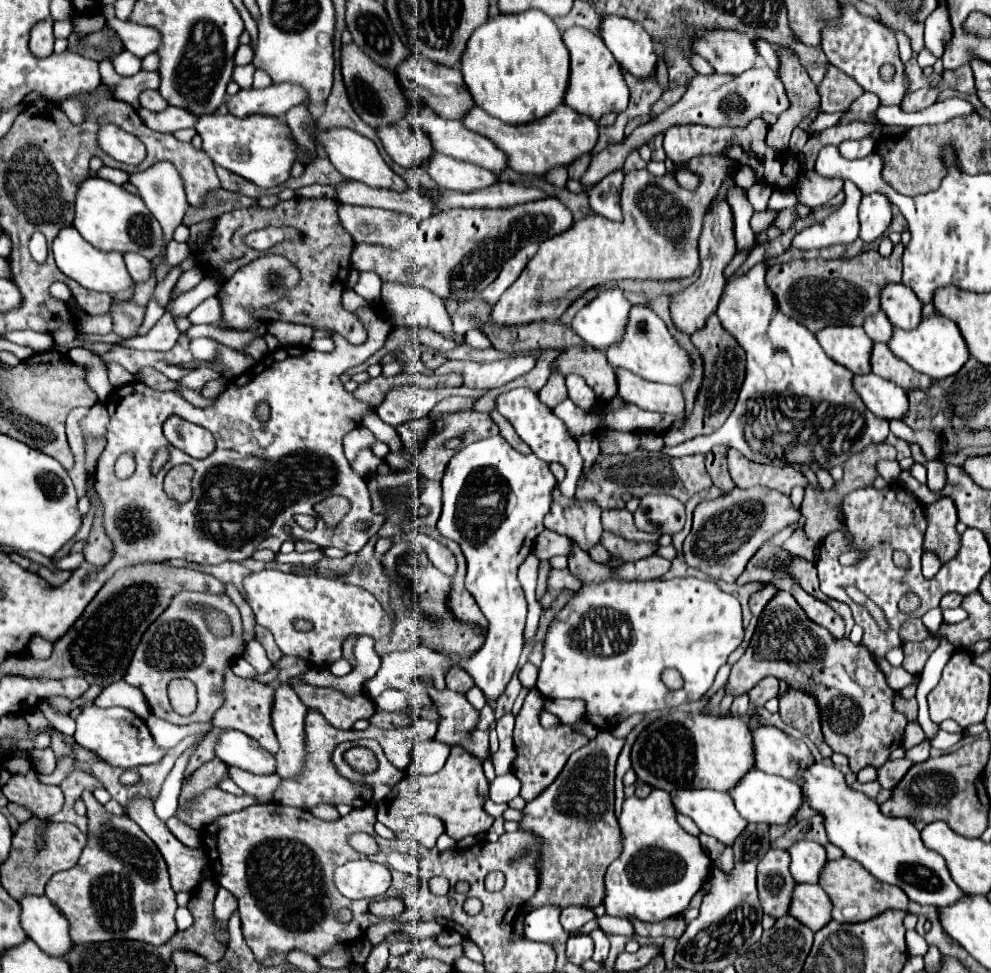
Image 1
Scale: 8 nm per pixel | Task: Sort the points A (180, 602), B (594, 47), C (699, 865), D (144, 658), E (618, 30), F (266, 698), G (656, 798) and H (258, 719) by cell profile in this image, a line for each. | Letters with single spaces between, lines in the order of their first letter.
A D
B
C G
E
F H

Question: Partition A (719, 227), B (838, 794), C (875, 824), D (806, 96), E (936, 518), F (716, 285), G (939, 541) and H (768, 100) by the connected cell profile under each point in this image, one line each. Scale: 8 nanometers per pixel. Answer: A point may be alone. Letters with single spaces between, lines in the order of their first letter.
A F
B C
D
E G
H

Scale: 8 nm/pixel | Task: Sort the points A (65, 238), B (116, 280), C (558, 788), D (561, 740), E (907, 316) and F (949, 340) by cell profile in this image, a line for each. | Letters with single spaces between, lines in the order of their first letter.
A B
C
D
E
F

